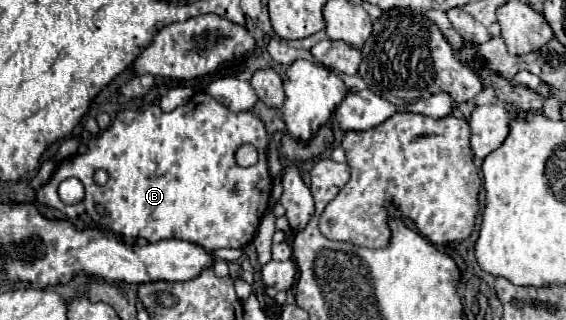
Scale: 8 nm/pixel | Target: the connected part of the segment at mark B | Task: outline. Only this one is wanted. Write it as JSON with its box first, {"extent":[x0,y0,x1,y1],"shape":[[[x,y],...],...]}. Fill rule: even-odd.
{"extent":[37,92,273,250],"shape":[[[207,92],[195,94],[187,104],[175,108],[173,112],[163,112],[159,106],[149,106],[145,110],[121,110],[107,130],[91,138],[85,154],[69,156],[57,166],[51,180],[37,190],[37,202],[41,206],[49,206],[63,212],[71,222],[75,222],[83,212],[87,212],[87,216],[103,230],[109,230],[123,238],[133,236],[145,238],[147,242],[179,238],[201,244],[209,250],[243,248],[255,238],[259,222],[269,208],[273,180],[267,172],[267,144],[269,134],[263,122],[253,112],[231,112],[215,98],[211,98]],[[241,144],[257,146],[259,162],[255,166],[237,166],[235,150]],[[97,170],[107,172],[109,180],[105,186],[95,186],[93,174]],[[67,178],[79,178],[85,186],[85,198],[75,206],[63,204],[57,194],[57,186]],[[97,202],[107,208],[107,218],[95,212]]]}

